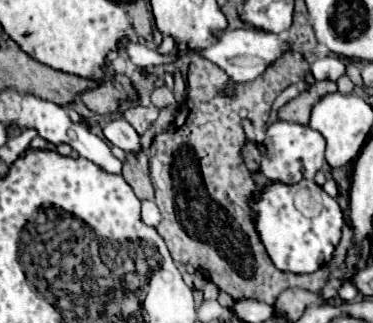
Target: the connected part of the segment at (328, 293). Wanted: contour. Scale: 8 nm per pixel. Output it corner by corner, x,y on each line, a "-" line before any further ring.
331,279
325,287
323,287
323,291
321,291
321,295
323,295
323,299
331,299
331,297
337,297
337,293
339,293
339,287
345,283
345,279

